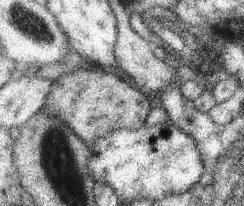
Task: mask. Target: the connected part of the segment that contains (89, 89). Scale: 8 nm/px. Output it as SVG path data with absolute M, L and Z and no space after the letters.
M100 67L97 70L79 68L67 75L61 75L53 81L47 104L41 111L47 112L49 116L61 118L63 122L67 122L67 126L73 128L75 134L92 144L95 144L95 139L99 136L111 134L117 129L141 128L151 112L150 99L121 76L105 71L106 68Z

